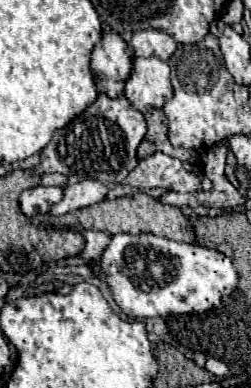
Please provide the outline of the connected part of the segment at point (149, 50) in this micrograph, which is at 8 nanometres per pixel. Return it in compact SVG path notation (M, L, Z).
M137 31L133 33L129 45L133 47L135 57L157 57L161 61L167 61L177 49L175 39L159 31Z

